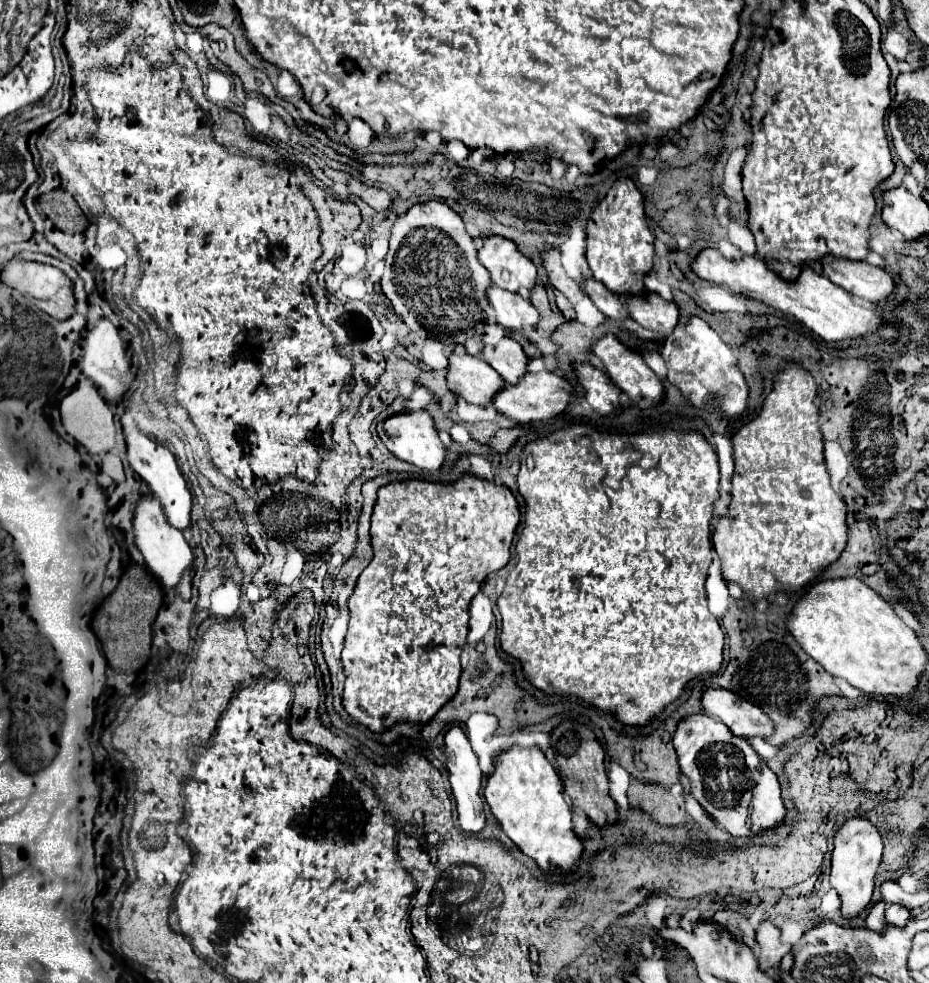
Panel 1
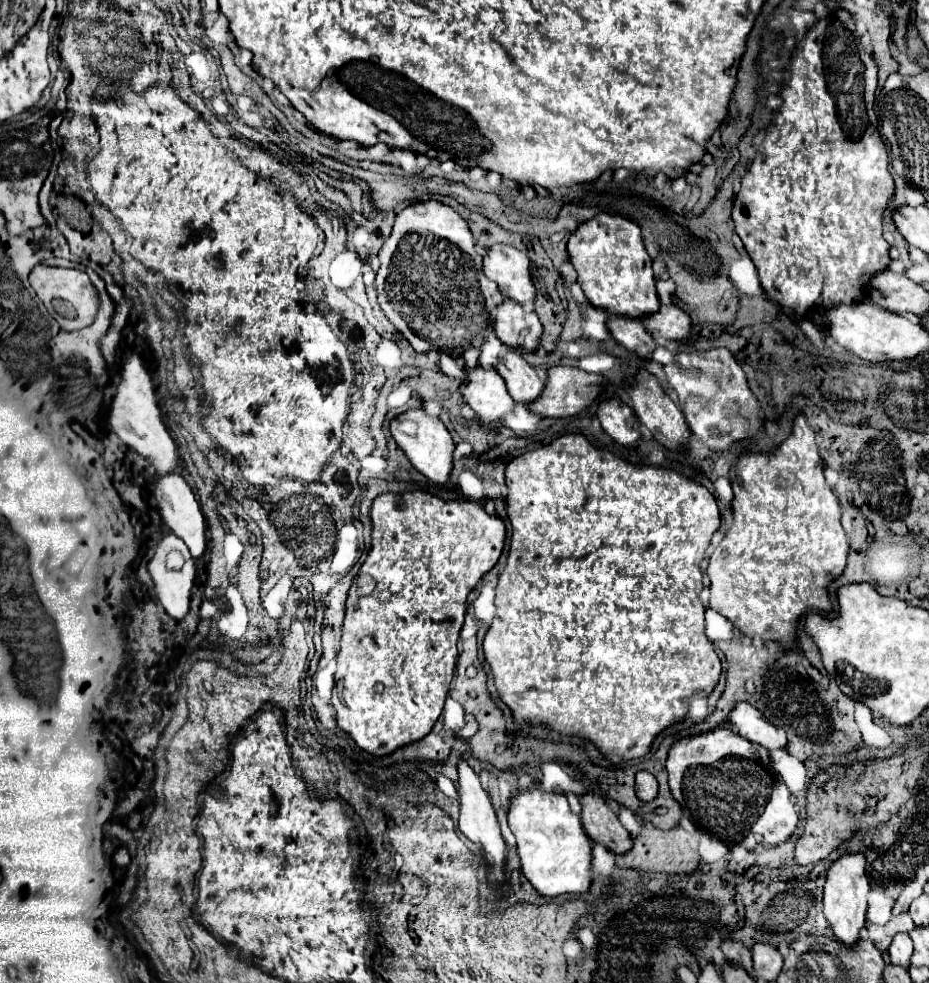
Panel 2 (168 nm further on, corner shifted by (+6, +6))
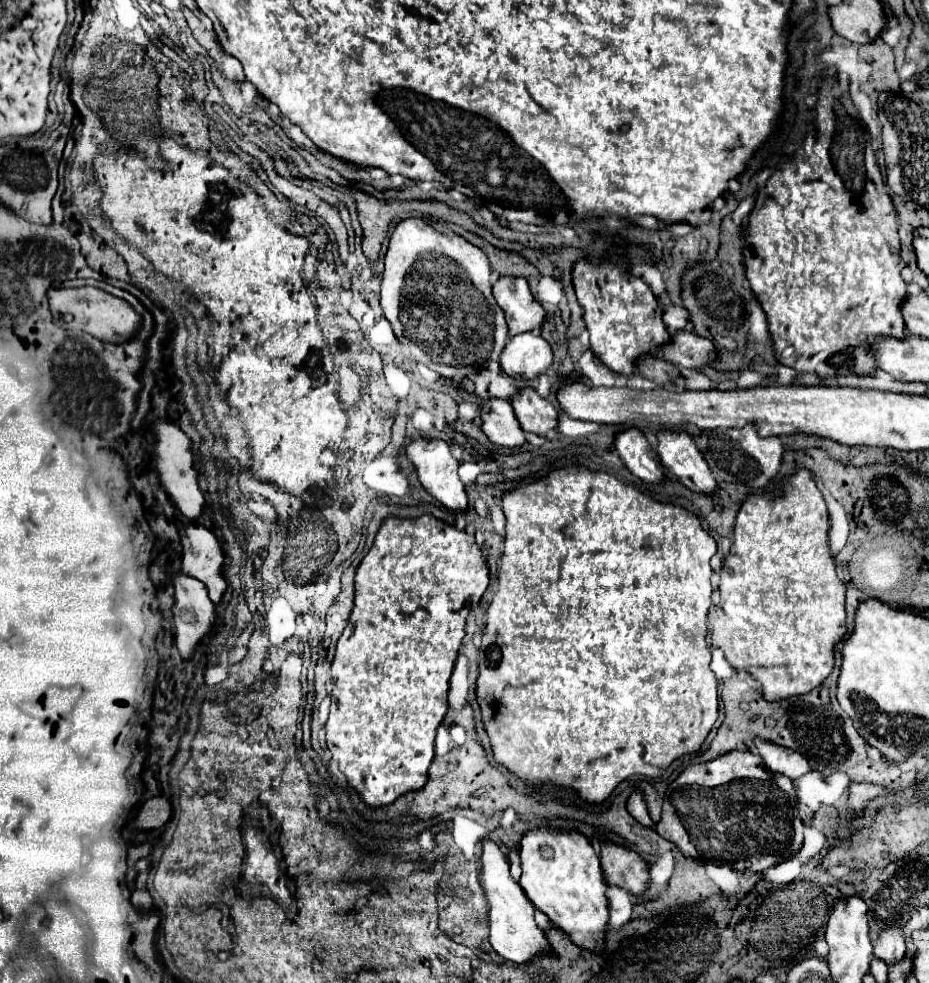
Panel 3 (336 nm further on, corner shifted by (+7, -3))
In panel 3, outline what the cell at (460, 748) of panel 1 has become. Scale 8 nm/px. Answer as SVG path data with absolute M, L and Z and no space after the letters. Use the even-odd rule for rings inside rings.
M483 840L483 858L481 858L481 876L479 884L489 904L489 942L497 950L499 956L511 960L515 964L529 964L539 956L555 954L553 946L545 938L543 930L535 922L535 908L525 896L523 888L513 882L509 872L509 862L499 850L499 846L491 840Z

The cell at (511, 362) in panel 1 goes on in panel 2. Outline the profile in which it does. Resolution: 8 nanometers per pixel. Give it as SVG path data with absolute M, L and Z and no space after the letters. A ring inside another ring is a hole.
M516 349L506 353L506 357L496 365L496 371L504 377L506 387L516 403L530 403L538 397L538 393L542 393L544 383Z

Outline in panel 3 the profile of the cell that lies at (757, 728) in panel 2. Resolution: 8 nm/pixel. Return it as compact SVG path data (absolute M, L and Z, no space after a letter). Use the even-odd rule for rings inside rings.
M755 742L755 748L757 752L761 754L765 766L771 770L771 772L779 772L791 780L797 780L801 778L803 774L811 772L813 768L809 766L807 758L801 756L799 752L795 750L785 750L783 746L777 746L777 744L769 744L769 742Z

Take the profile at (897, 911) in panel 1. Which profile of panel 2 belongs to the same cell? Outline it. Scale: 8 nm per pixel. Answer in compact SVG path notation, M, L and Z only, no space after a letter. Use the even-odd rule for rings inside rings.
M896 933L892 937L888 953L890 953L892 963L908 967L908 959L910 959L910 953L912 953L912 941L910 941L908 933Z

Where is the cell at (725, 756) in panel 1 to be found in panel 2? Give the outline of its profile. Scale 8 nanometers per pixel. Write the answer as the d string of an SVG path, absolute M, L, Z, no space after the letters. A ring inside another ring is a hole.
M716 727L700 735L690 735L674 741L668 751L666 769L670 771L672 795L682 807L686 807L684 813L690 815L698 827L710 831L716 839L724 841L730 847L740 845L746 837L750 837L754 843L778 845L790 839L798 825L798 809L792 801L792 795L784 783L780 789L778 775L772 771L768 761L764 761L764 749L742 739L730 727Z

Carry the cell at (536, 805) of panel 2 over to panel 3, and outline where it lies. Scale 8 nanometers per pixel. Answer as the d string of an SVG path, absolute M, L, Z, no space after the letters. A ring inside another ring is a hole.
M553 828L529 830L521 844L521 888L551 924L561 928L573 944L591 952L605 954L605 934L609 924L607 884L599 858L589 840L579 832L557 832Z

